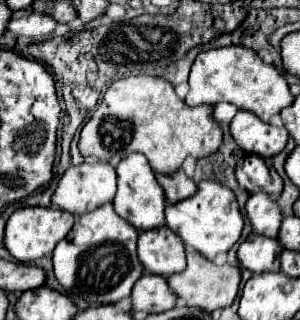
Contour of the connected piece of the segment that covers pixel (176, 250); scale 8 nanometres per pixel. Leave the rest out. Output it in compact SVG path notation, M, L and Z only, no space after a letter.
M165 225L139 235L137 255L145 271L153 275L169 277L185 267L185 245Z

